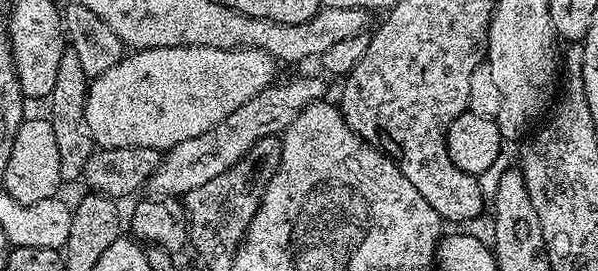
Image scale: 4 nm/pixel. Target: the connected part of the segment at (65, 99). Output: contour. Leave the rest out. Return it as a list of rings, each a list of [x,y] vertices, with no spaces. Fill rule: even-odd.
[[[66,49],[63,60],[59,60],[59,72],[55,76],[55,88],[47,99],[49,111],[47,117],[51,128],[55,131],[55,144],[59,148],[59,172],[62,183],[69,184],[82,177],[95,149],[91,132],[85,123],[85,93],[89,90],[90,78],[83,72],[79,64],[79,56]]]

